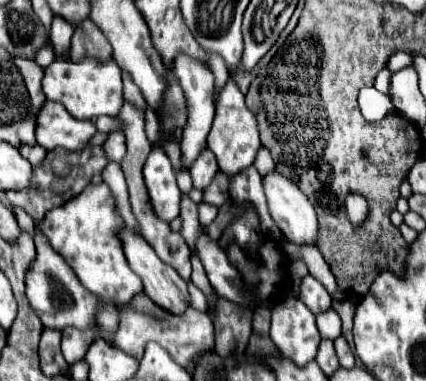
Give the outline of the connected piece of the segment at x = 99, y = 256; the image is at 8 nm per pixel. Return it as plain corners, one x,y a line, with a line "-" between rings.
106,183
88,185
80,195
72,197
64,205
46,213
46,217
36,223
36,227
48,237
52,249
64,257
64,261
74,269
76,277
84,285
86,291
100,297
102,305
96,315
96,331
94,329
62,329
62,355
68,363
84,359
88,347
96,339
104,339
112,343
116,327
118,327
118,311
120,307
128,305
134,295
144,291
140,277
130,269
122,241
120,229
124,227
124,219
116,209
114,195

